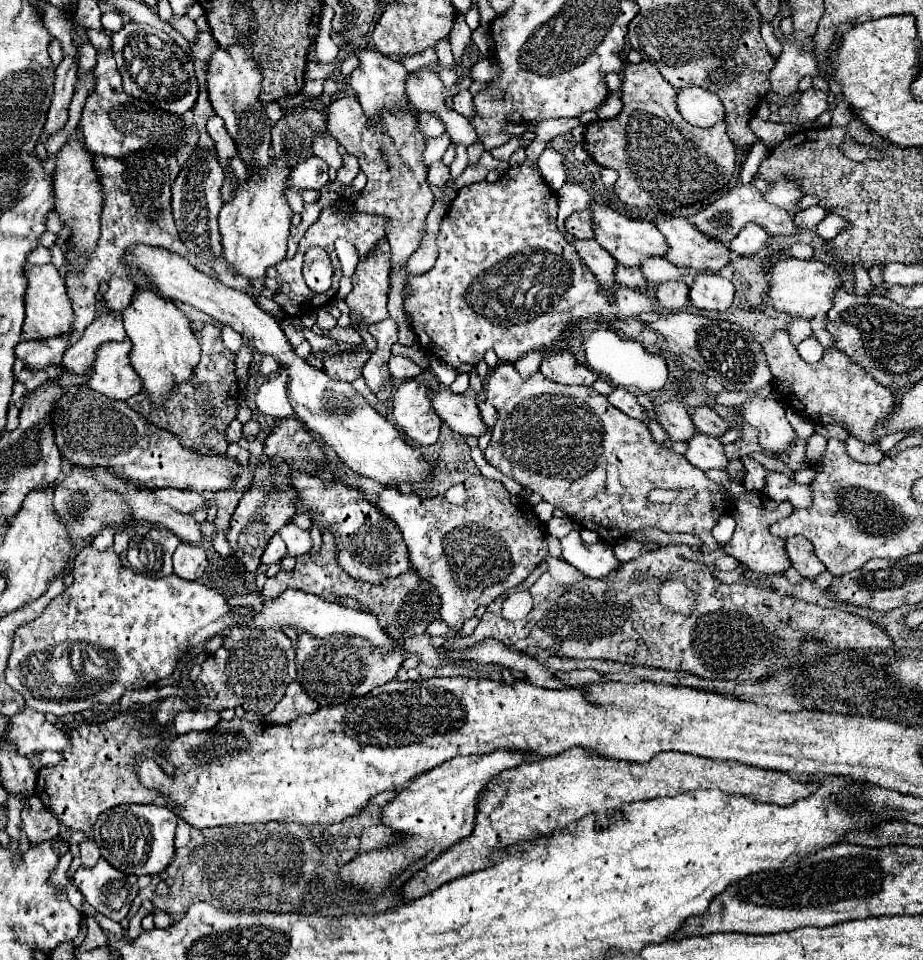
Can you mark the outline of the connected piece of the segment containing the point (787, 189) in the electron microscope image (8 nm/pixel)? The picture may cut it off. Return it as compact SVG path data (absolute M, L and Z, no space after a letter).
M781 177L781 181L775 181L767 193L763 193L763 199L771 205L779 205L781 209L789 211L789 213L799 213L801 209L797 207L801 201L803 193L801 193L801 185L799 181L791 181L787 177Z

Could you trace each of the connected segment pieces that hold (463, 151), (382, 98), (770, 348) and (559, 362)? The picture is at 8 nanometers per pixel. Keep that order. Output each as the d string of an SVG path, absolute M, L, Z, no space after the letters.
M457 145L455 147L455 161L451 163L451 177L459 177L463 173L463 169L467 167L467 147L465 145Z
M369 47L355 49L353 53L357 55L359 65L351 73L351 87L355 89L365 115L373 117L383 107L387 107L387 109L391 109L391 107L409 109L409 101L407 101L407 95L405 95L405 75L407 75L405 67L399 61L395 61L395 59L375 51L375 49L369 49Z
M777 331L775 337L763 345L763 351L773 373L773 387L781 393L781 401L787 407L803 413L813 423L839 423L867 445L877 443L879 437L875 427L895 411L895 397L887 387L873 381L871 375L853 365L833 347L825 351L819 363L805 363L791 343L787 331Z
M569 351L549 355L541 363L541 373L561 385L593 385L599 377L581 365Z

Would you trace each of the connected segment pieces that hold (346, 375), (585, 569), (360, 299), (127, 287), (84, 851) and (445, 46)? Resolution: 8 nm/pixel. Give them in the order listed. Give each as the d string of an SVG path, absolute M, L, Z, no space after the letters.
M365 343L351 351L343 351L337 355L327 355L323 359L323 371L327 375L341 375L343 381L355 381L361 377L363 365L367 363L367 357L371 357Z
M573 523L571 533L561 539L563 559L567 563L571 563L583 575L595 577L595 579L603 579L611 571L617 571L621 567L621 561L613 555L611 545L607 543L589 545L579 537L579 533L581 533L581 527Z
M383 239L365 259L359 261L353 273L353 289L347 295L347 305L353 319L365 317L367 325L383 321L387 313L389 293L389 243Z
M127 277L111 279L109 281L109 291L105 293L105 305L107 305L107 309L113 311L117 317L121 317L121 311L125 307L129 307L133 293L135 293L135 285Z
M87 839L87 841L81 843L79 847L81 847L81 863L83 863L85 867L93 867L93 865L99 861L99 857L101 857L99 847L95 845L95 841L93 841L93 839Z
M441 41L441 43L437 45L437 55L439 55L439 67L443 67L443 69L449 69L449 67L455 63L449 41Z

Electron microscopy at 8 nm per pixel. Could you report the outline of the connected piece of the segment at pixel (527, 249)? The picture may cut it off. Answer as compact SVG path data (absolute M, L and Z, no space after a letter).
M525 163L519 165L519 167L509 167L507 173L501 175L495 183L489 183L489 181L473 183L473 185L469 185L469 187L465 187L465 189L461 189L457 193L455 201L451 203L449 213L441 221L441 231L439 231L439 237L437 237L437 245L439 245L437 263L435 263L435 267L431 271L427 271L427 273L423 273L419 277L411 277L411 293L405 297L405 309L411 315L413 331L417 333L419 343L421 343L423 351L429 357L439 357L439 359L447 361L453 367L457 367L461 363L477 365L479 359L483 359L483 355L485 355L487 349L495 349L499 361L511 361L513 363L513 361L521 359L525 353L529 353L529 349L533 351L533 349L551 347L555 341L559 341L563 337L563 333L571 325L579 323L585 317L593 317L595 315L595 317L603 317L603 319L617 319L617 317L637 317L639 313L651 313L651 311L655 311L655 303L649 299L647 293L641 293L637 289L623 287L623 285L619 285L615 301L609 303L607 301L607 293L605 291L599 291L601 285L595 281L595 277L583 265L579 253L575 253L575 247L565 241L563 233L555 225L555 219L557 219L557 195L555 195L555 191L547 183L543 183L543 179L537 177L535 171L531 167L527 167Z

